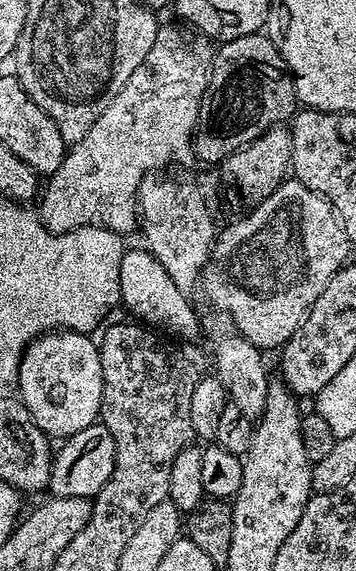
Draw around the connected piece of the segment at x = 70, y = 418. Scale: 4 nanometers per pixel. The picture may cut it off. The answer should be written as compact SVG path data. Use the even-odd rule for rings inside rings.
M61 330L59 333L41 335L29 345L24 352L24 360L20 362L18 380L19 398L32 414L32 419L49 437L67 437L86 429L97 422L100 417L100 403L103 401L102 361L97 340L91 334L79 335L77 331Z

